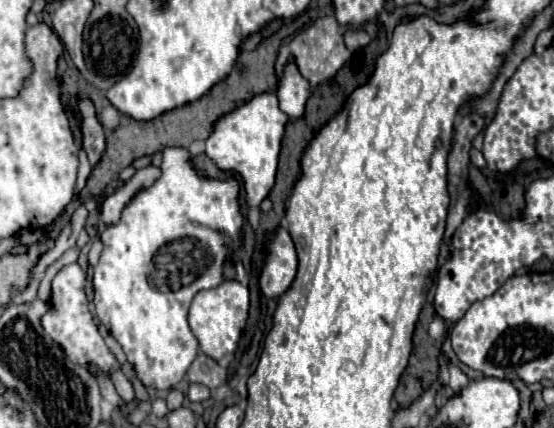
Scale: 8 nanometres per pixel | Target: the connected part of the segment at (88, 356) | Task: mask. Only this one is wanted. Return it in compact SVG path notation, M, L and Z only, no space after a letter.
M69 264L59 270L57 282L53 282L51 298L47 302L47 312L41 316L41 324L73 364L79 364L83 368L89 368L93 364L107 375L119 368L115 354L103 342L89 312L89 300L85 296L85 270L79 264Z

